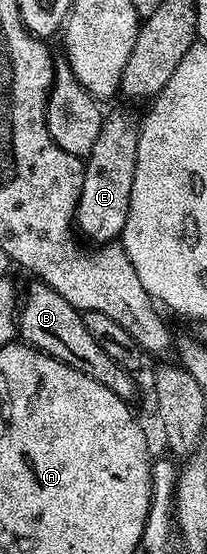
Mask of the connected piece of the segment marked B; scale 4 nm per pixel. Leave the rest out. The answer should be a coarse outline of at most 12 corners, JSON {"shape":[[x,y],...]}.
{"shape":[[33,281],[18,334],[128,400],[131,373],[98,348],[81,311]]}

